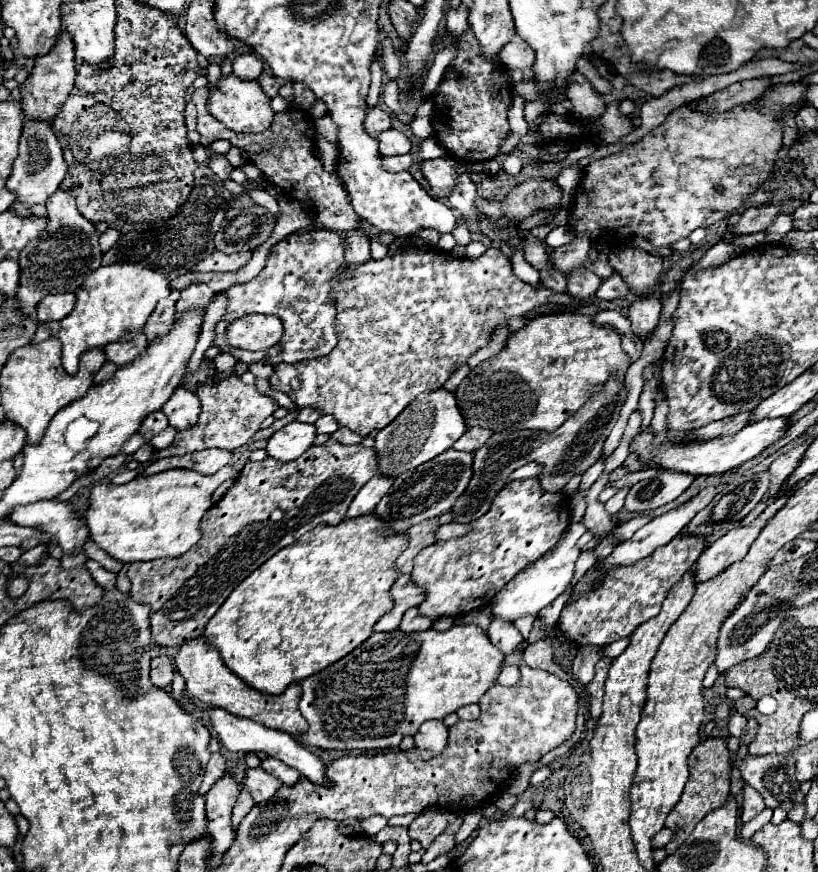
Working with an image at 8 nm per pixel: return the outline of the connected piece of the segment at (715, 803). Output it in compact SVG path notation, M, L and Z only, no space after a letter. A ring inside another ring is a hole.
M708 738L706 742L700 742L688 756L688 770L690 770L690 776L680 796L680 802L672 808L672 812L666 818L666 828L676 832L674 838L664 846L668 854L676 852L676 848L690 836L694 826L704 816L708 816L708 812L714 812L716 808L722 808L726 804L728 790L730 790L730 770L732 770L732 760L726 748L726 738Z

